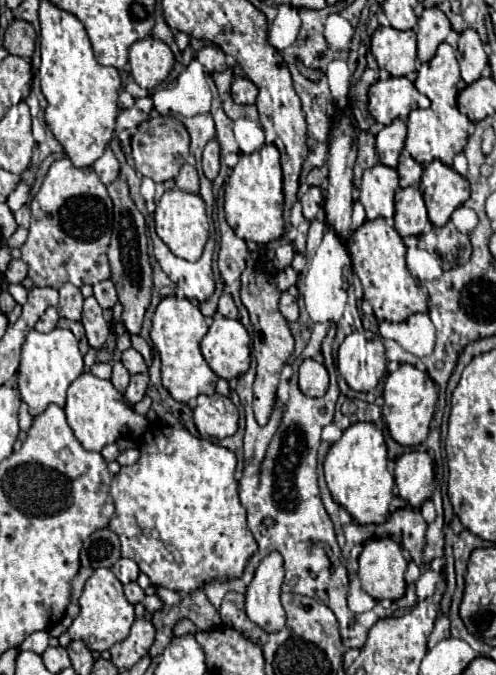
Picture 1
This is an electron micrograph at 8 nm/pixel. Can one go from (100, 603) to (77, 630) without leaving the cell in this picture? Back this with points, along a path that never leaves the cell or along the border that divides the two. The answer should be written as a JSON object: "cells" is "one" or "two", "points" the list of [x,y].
{"cells":"one","points":[[95,621]]}

